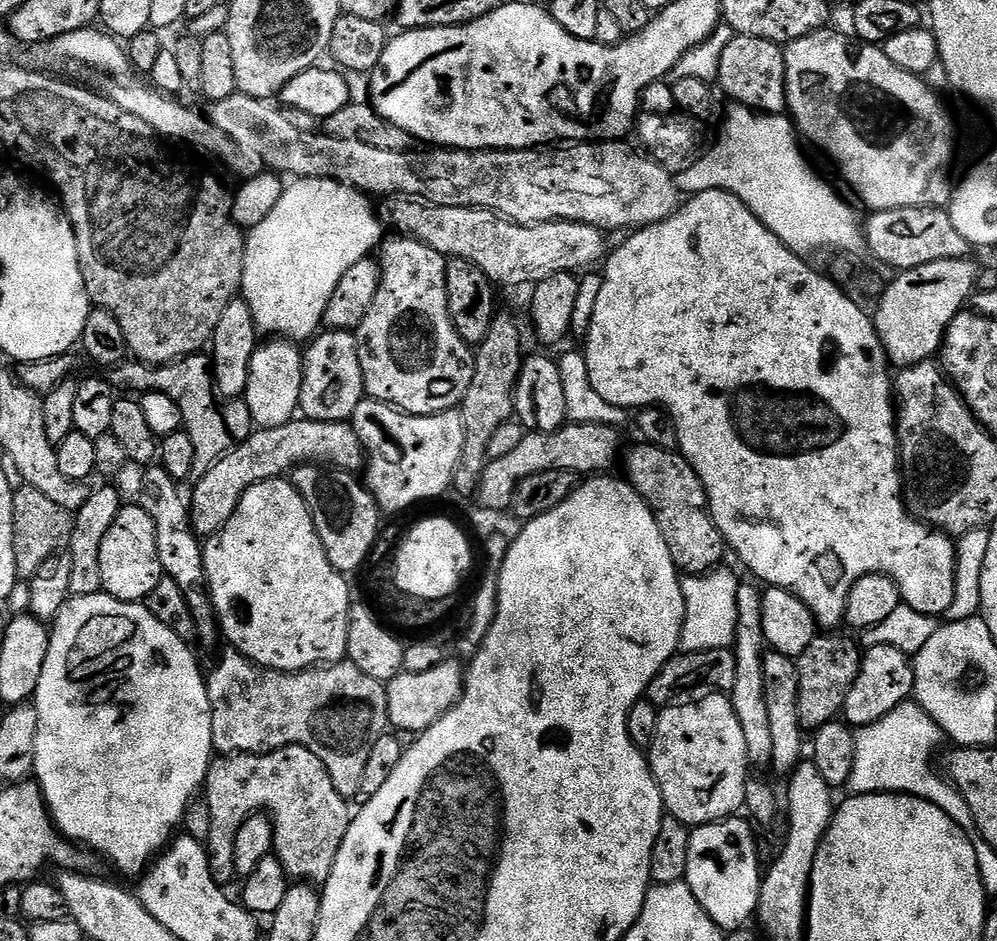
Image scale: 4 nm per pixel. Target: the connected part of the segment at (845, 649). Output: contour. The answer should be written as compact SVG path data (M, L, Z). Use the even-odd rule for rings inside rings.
M817 634L806 646L802 655L795 657L796 669L798 670L798 718L800 727L805 730L821 728L831 720L837 719L838 714L843 713L846 694L850 694L850 686L860 669L861 649L855 639L847 640L840 634Z

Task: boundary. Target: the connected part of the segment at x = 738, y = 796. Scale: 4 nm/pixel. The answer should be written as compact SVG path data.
M713 692L695 702L677 702L665 707L658 718L658 734L654 734L654 742L646 755L671 819L687 826L714 824L735 817L743 809L746 782L750 778L746 738L742 735L738 714L734 714L732 701L725 693Z

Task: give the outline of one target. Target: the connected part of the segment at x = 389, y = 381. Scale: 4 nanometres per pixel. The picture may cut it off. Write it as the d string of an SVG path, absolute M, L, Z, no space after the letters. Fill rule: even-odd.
M392 234L379 245L380 285L374 302L362 318L354 335L358 346L358 362L362 362L364 391L371 399L380 400L411 416L433 416L459 409L472 381L473 349L454 330L446 302L446 270L448 260L438 250L408 236Z

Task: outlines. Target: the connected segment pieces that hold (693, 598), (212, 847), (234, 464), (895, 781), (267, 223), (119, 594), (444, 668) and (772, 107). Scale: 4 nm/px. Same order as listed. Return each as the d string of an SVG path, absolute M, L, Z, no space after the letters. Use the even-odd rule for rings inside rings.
M724 566L717 567L702 576L685 575L681 579L684 595L684 625L680 635L680 648L686 652L732 648L736 643L738 626L738 606L736 605L736 585L738 577L727 572Z
M289 744L276 752L263 754L237 752L217 755L208 767L202 796L210 806L210 838L206 842L208 861L213 878L221 886L228 886L234 880L234 842L242 822L246 822L246 818L250 818L255 812L265 809L267 802L272 803L266 808L266 814L271 818L274 830L273 853L282 862L291 879L316 886L322 886L328 880L337 860L338 850L345 840L346 830L351 824L352 810L349 810L349 801L338 794L338 790L334 790L333 780L326 766L310 750L300 748L297 744Z
M293 418L273 429L253 431L246 442L227 452L204 476L195 481L196 489L190 496L190 523L192 531L201 538L215 536L230 522L242 494L250 486L267 480L278 480L301 464L319 464L338 468L342 472L359 473L365 467L366 457L358 434L346 420L318 422L307 418Z
M905 702L886 718L856 732L854 746L854 770L847 787L857 796L870 796L873 792L890 792L905 796L917 796L942 810L967 836L977 835L974 814L966 806L964 796L951 780L932 769L932 752L939 753L942 733L930 714L915 702Z
M296 178L285 187L284 193L278 198L276 205L260 222L247 229L244 245L244 269L242 270L242 282L240 283L240 292L242 299L249 304L250 314L256 323L257 329L261 333L269 332L269 337L283 338L285 341L291 342L308 342L313 339L321 331L324 323L324 311L328 305L330 294L334 292L334 286L338 284L338 278L342 278L342 274L346 274L346 270L350 266L354 266L354 262L365 259L369 255L368 252L377 247L381 243L380 228L381 221L378 219L374 208L371 208L369 197L362 192L356 192L353 188L347 188L344 184L339 184L336 180L323 180L322 178L306 178L305 180Z
M139 503L121 507L120 513L114 518L110 530L106 530L106 539L102 541L102 554L98 557L102 565L102 589L115 600L121 600L127 604L138 604L147 601L150 590L158 586L158 582L164 577L164 567L158 558L158 538L156 537L156 523L146 510L140 508Z
M445 658L434 670L422 672L401 672L387 681L388 723L393 729L401 728L417 734L426 731L434 722L438 722L460 700L464 690L466 672L456 660Z
M735 35L719 60L717 81L721 91L724 90L733 99L733 103L762 114L779 115L787 109L785 74L781 45L762 38Z

